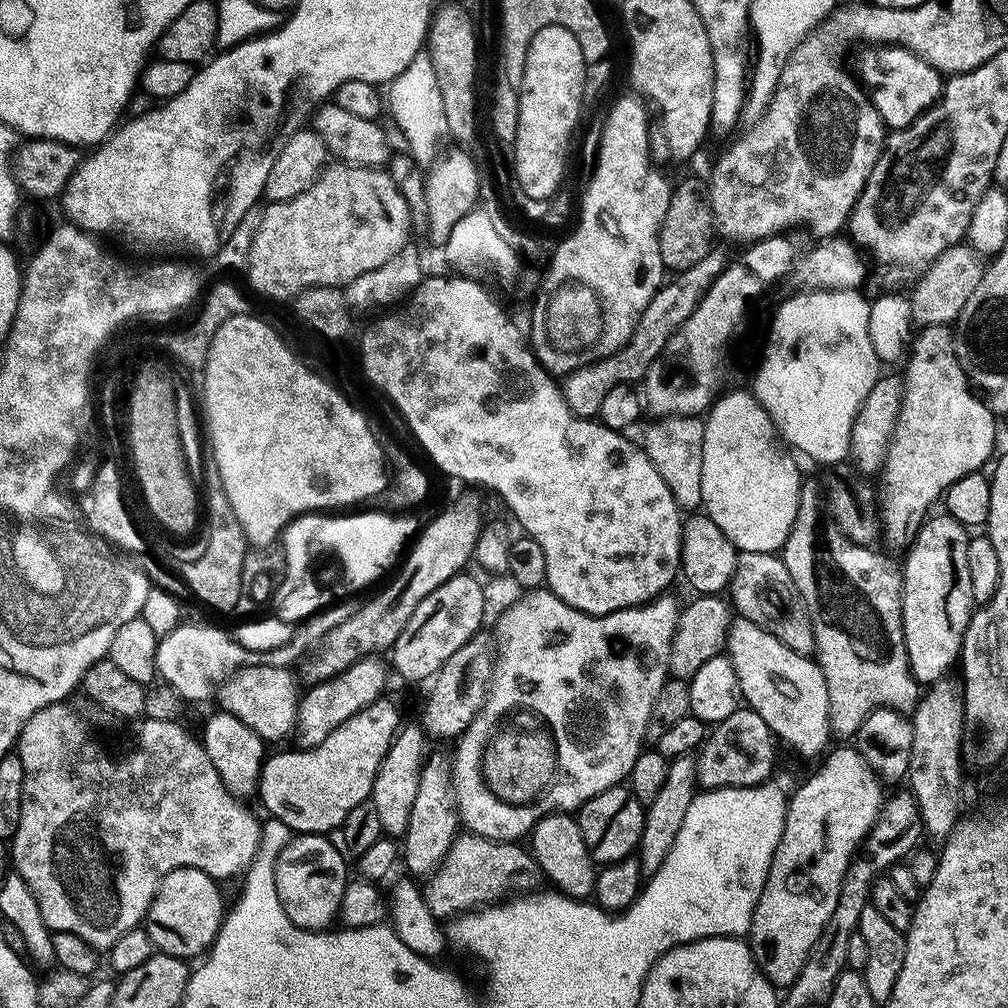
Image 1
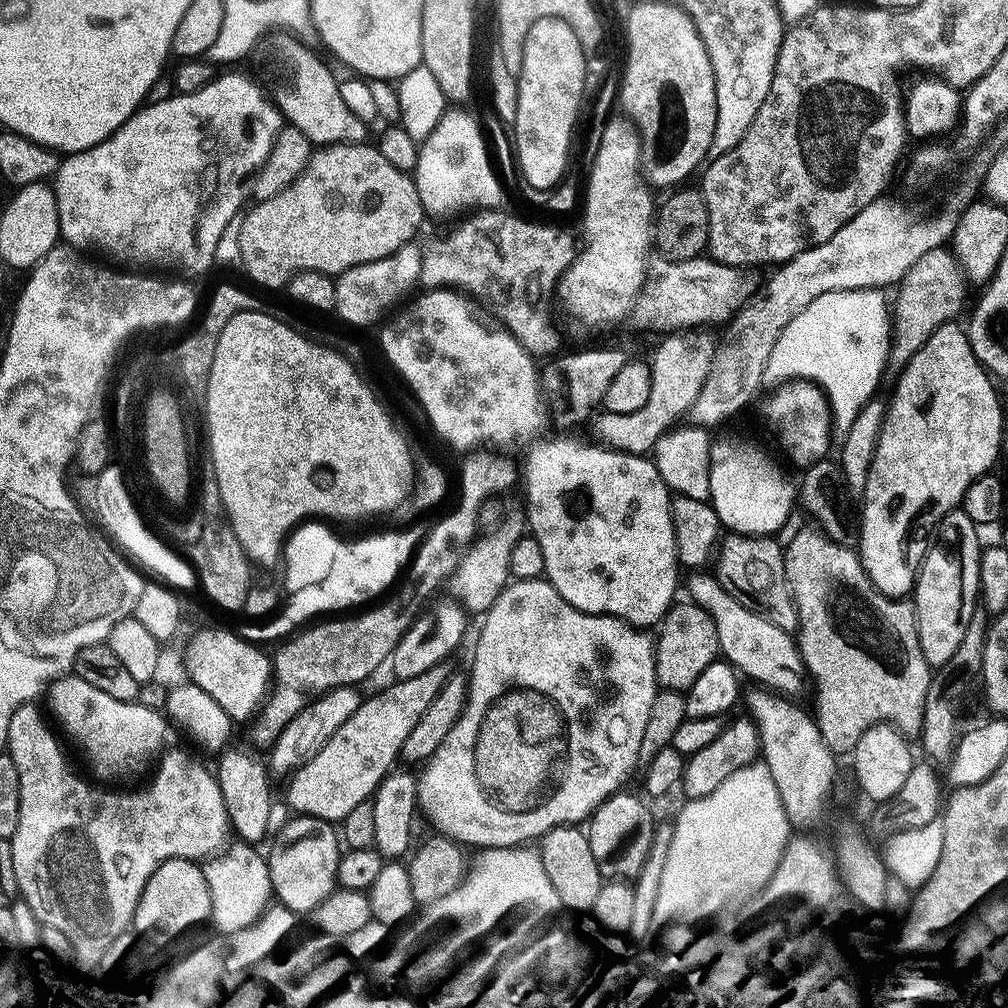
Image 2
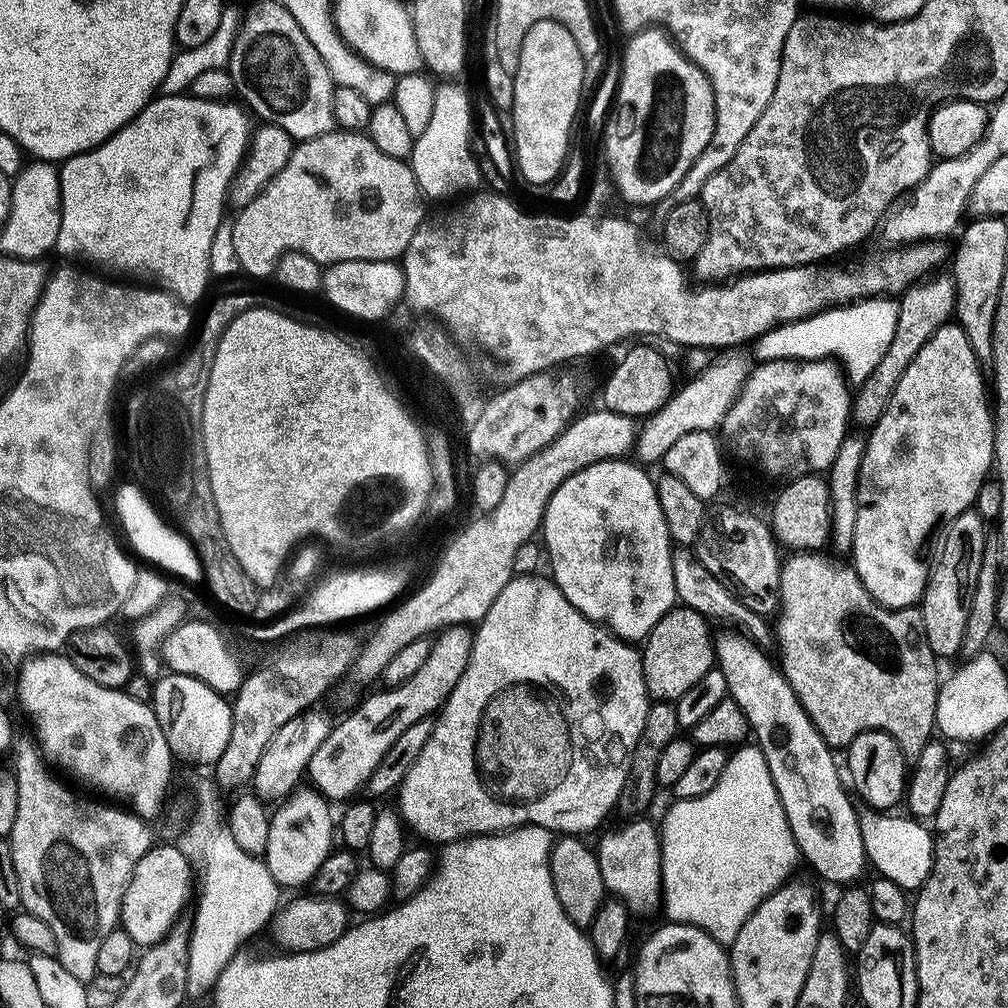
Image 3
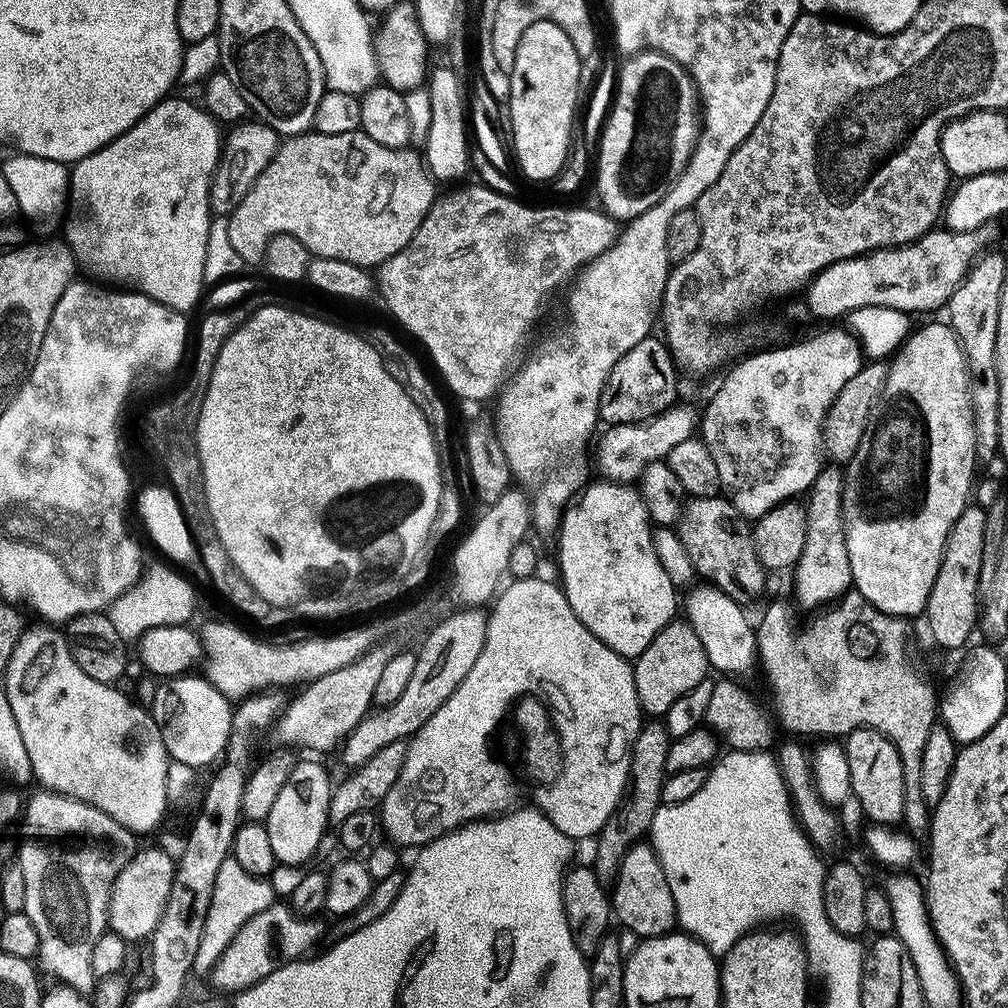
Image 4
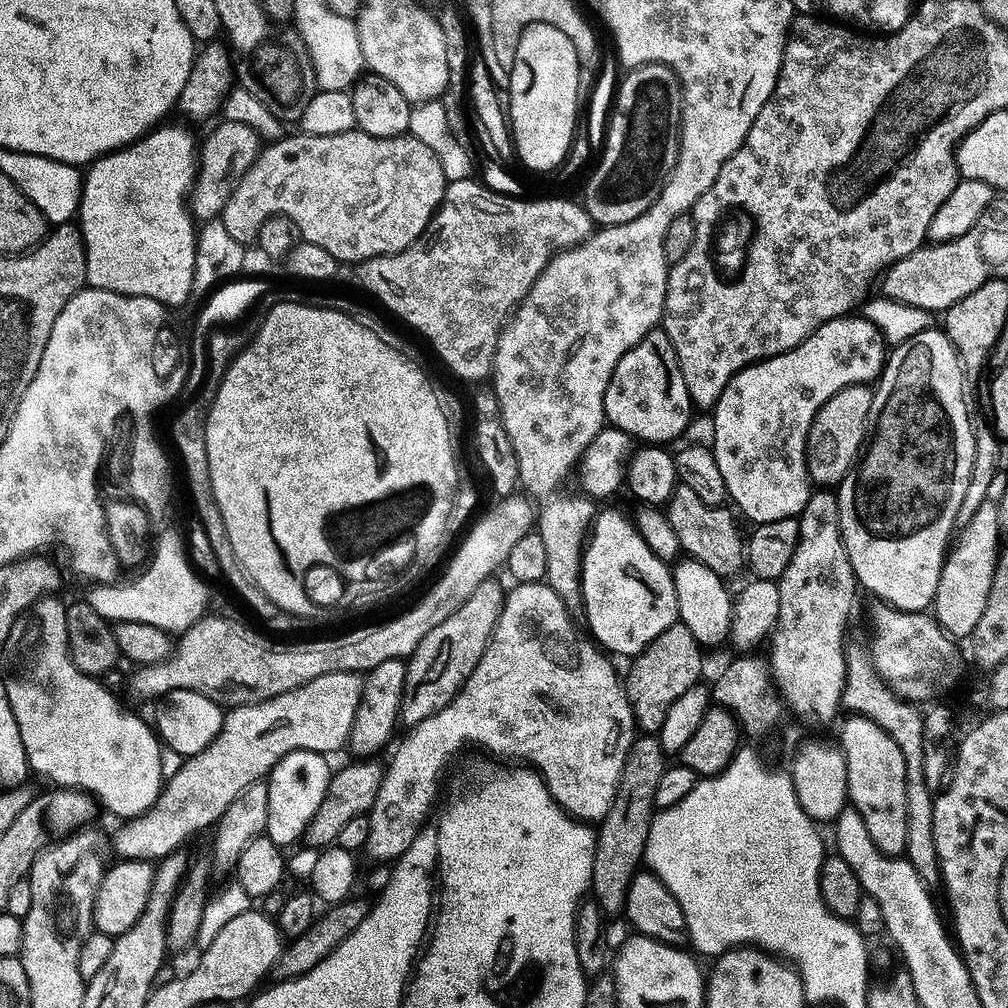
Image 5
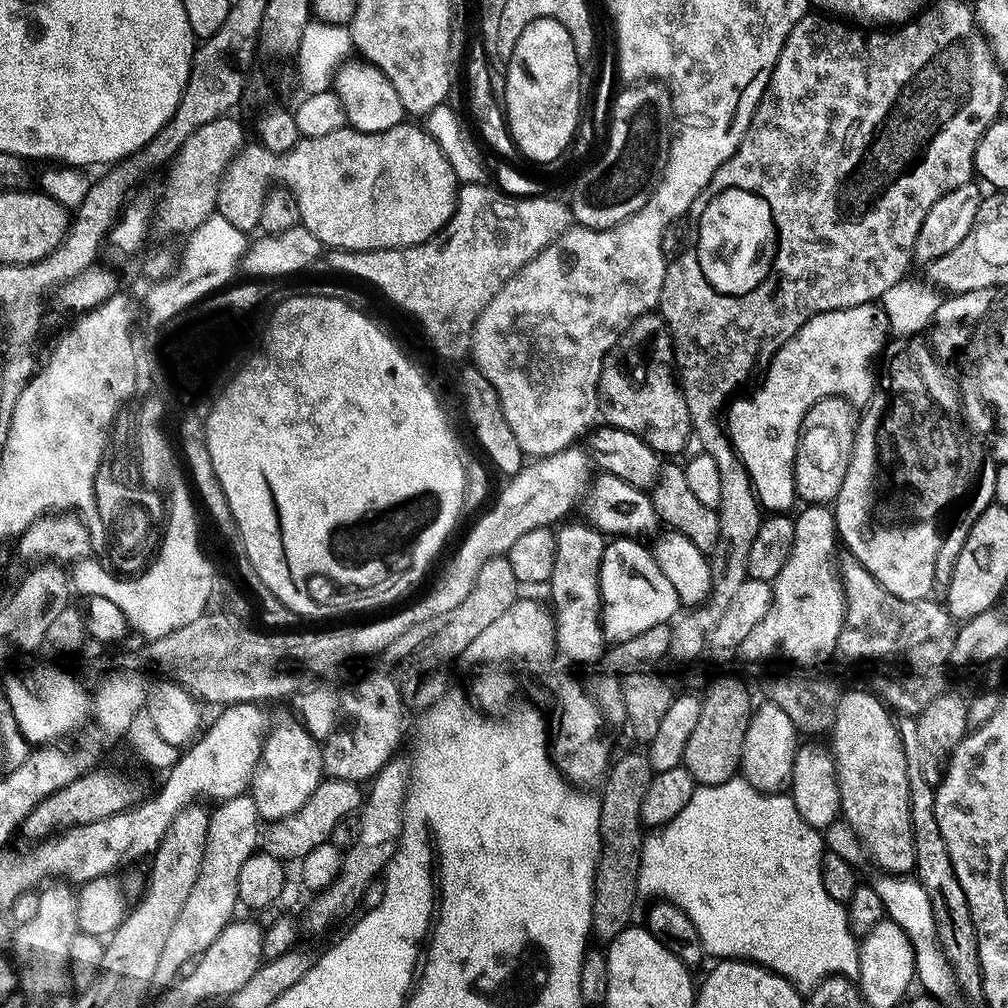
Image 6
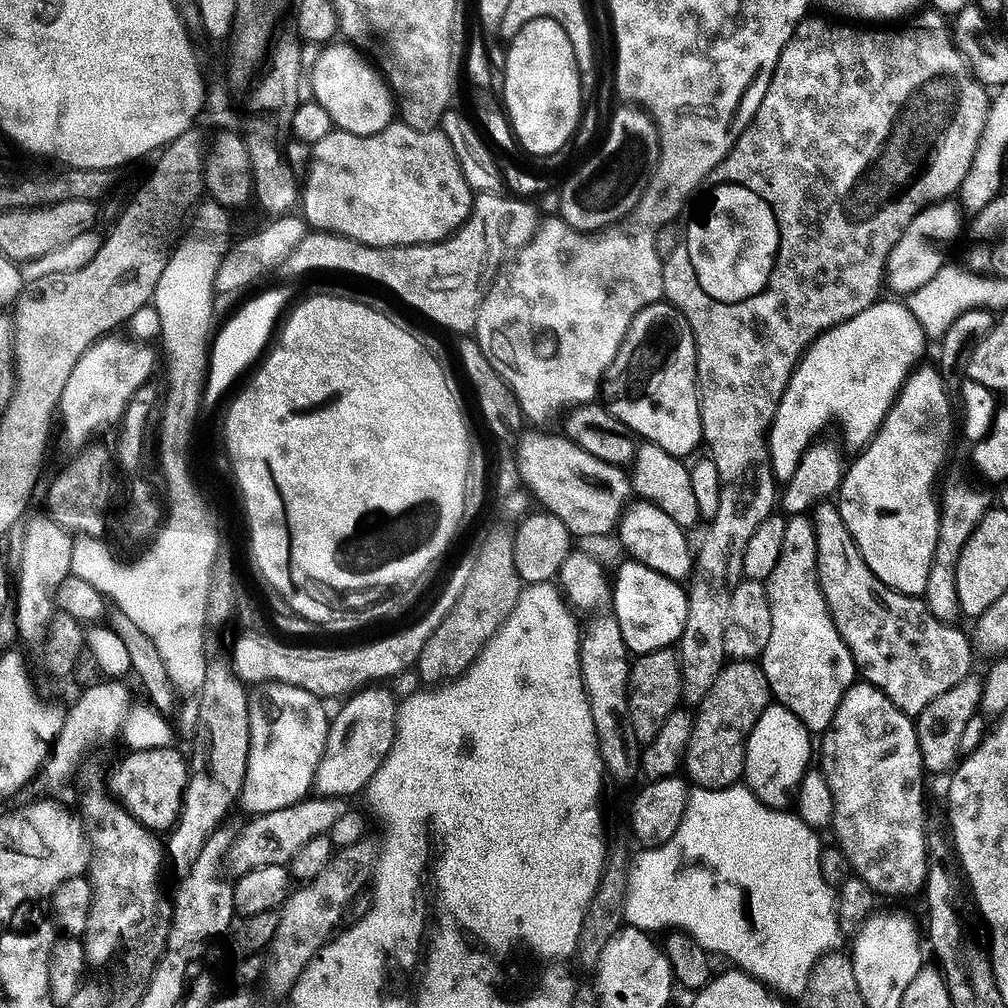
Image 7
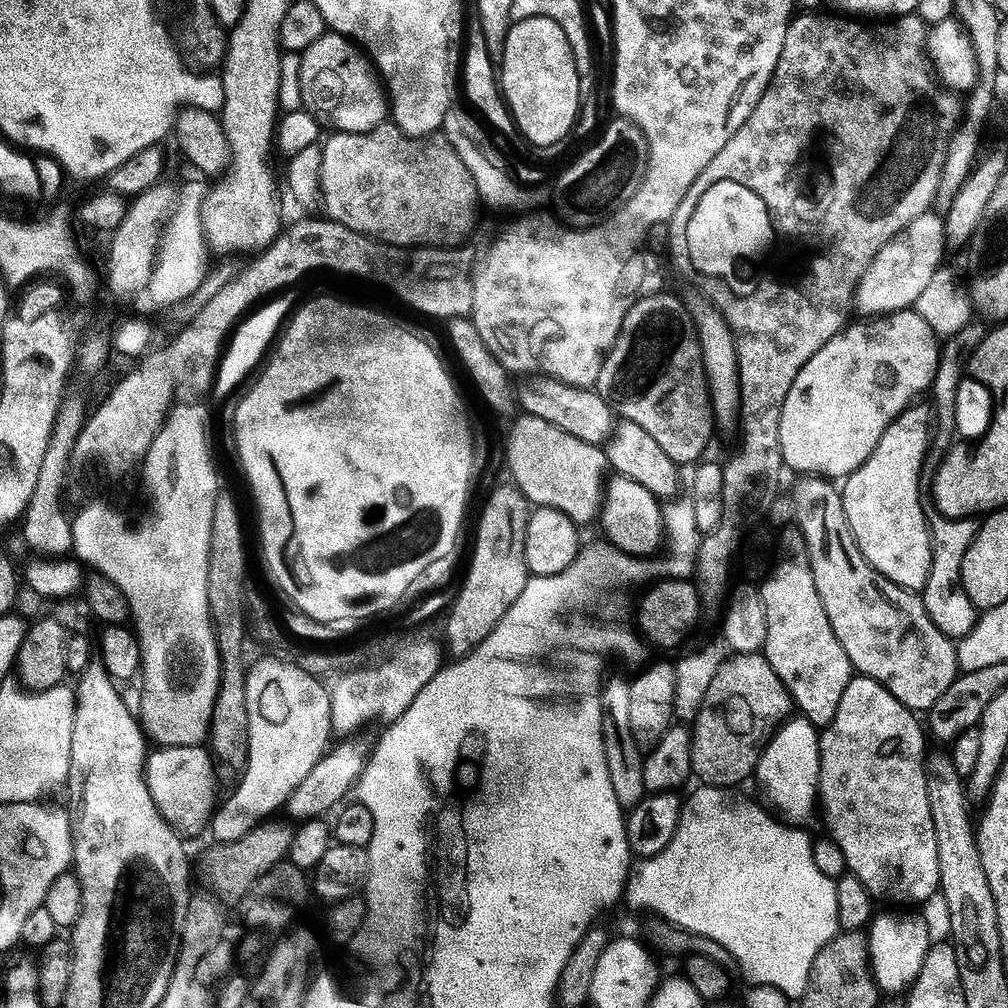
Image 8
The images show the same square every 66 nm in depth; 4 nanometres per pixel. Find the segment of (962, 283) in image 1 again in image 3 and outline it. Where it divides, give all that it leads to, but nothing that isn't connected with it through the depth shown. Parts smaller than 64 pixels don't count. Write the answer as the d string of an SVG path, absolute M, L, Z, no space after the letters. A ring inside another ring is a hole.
M940 274L926 281L921 281L901 297L898 330L895 331L891 350L887 352L878 369L867 382L861 385L853 399L853 421L856 420L866 428L873 428L888 409L889 402L896 392L898 382L905 376L905 371L913 364L914 358L921 353L934 334L947 325L954 317L956 310L956 285L951 277Z

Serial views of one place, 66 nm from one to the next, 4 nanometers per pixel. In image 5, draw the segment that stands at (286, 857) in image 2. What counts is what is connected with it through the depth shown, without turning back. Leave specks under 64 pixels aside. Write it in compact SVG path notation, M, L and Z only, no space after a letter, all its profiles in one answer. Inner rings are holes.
M291 752L278 762L272 769L272 775L267 777L270 818L266 835L281 850L288 850L291 844L305 839L310 822L318 814L334 775L334 768L328 765L328 760L327 755L319 752Z

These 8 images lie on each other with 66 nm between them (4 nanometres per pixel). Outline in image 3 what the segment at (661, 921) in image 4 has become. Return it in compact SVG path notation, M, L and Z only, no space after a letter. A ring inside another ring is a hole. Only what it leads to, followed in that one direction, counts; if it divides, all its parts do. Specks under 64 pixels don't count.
M636 818L628 823L632 824L624 824L613 832L605 831L599 837L598 855L602 866L602 882L606 882L613 897L623 899L633 917L652 916L664 907L661 829L656 824L652 825L648 818Z

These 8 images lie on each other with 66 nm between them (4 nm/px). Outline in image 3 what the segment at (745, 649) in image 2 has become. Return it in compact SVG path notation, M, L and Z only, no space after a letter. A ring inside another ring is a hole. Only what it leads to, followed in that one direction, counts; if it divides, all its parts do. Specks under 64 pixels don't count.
M677 547L672 554L674 562L674 584L677 599L683 607L692 608L698 614L702 614L710 622L721 620L724 624L733 624L733 629L739 630L749 640L761 645L771 645L774 640L774 632L769 621L759 616L754 610L745 606L744 601L737 599L735 595L720 582L710 570L703 566L691 547Z

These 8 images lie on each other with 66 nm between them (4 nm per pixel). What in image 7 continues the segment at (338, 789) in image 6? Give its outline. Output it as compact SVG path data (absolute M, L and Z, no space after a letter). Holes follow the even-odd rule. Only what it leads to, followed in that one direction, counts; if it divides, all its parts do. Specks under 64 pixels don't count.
M309 798L300 804L290 806L286 810L278 810L274 814L253 816L244 830L239 832L228 851L226 868L233 877L246 876L254 870L262 870L266 866L291 865L294 854L302 850L314 838L326 836L334 830L338 820L350 811L349 805L343 800L326 800Z

